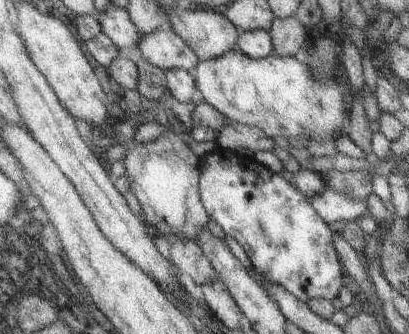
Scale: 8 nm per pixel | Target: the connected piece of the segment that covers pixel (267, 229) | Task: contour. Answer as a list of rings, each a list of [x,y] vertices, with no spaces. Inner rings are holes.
[[[217,149],[202,156],[201,175],[199,178],[199,195],[206,212],[210,215],[210,218],[213,218],[218,223],[218,226],[224,230],[226,235],[235,238],[236,242],[240,243],[240,246],[243,248],[243,259],[252,264],[255,270],[268,283],[276,283],[277,285],[282,286],[284,290],[287,290],[290,294],[296,296],[298,300],[305,303],[310,299],[315,298],[330,299],[331,301],[336,300],[336,297],[339,295],[340,289],[344,284],[342,278],[342,266],[340,266],[340,262],[338,261],[339,256],[333,243],[333,227],[327,225],[322,218],[320,218],[320,215],[310,204],[309,198],[305,194],[302,194],[302,192],[300,192],[292,183],[286,181],[286,179],[278,173],[273,173],[270,169],[264,167],[264,165],[254,159],[254,156],[245,156],[245,158],[240,158],[240,156],[232,154],[232,152]]]

